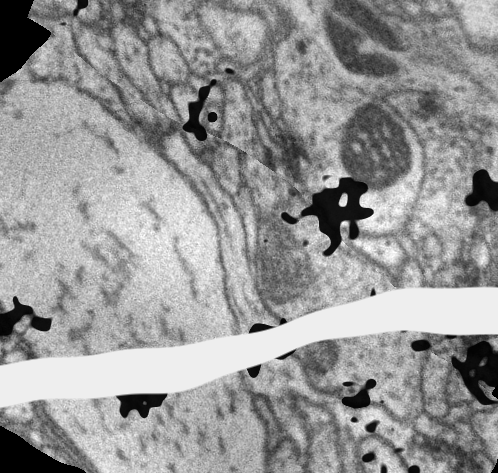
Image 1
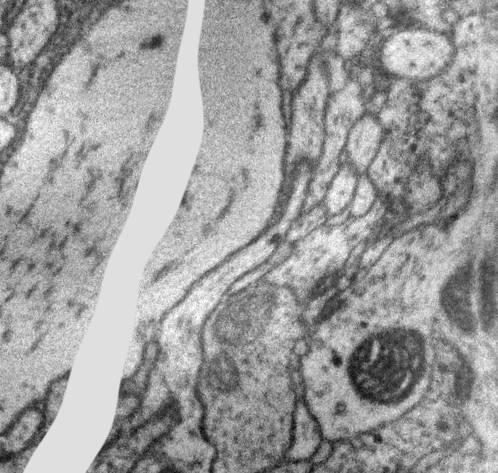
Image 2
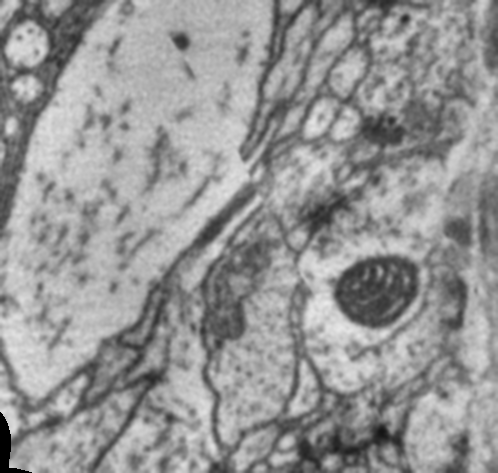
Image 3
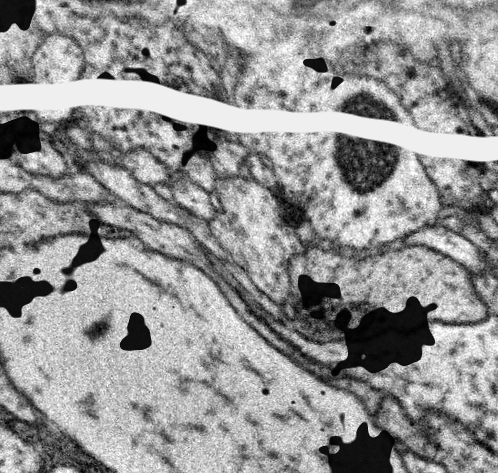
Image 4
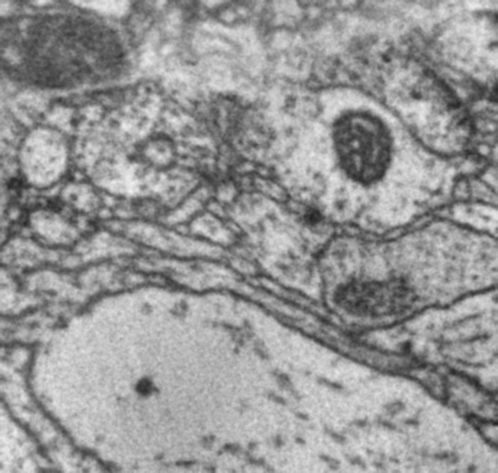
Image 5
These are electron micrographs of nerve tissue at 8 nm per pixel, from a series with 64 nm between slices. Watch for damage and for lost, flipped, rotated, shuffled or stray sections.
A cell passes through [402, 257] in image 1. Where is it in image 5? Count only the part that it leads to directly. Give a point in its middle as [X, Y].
[480, 216]

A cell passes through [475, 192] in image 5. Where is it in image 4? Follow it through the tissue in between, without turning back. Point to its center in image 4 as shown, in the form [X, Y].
[470, 231]

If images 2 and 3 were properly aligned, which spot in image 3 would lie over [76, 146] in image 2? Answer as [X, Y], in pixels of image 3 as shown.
[107, 103]

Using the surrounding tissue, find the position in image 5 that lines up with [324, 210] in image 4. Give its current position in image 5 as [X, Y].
[335, 203]

